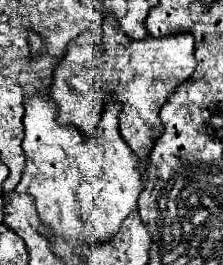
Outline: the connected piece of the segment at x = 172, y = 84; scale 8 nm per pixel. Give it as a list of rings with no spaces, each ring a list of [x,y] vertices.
[[[107,16],[103,20],[103,32],[105,32],[103,34],[103,54],[99,54],[99,50],[91,42],[91,38],[85,38],[85,36],[79,36],[79,38],[75,38],[75,40],[71,40],[67,44],[67,50],[65,50],[63,58],[59,60],[59,64],[55,68],[55,78],[53,78],[53,86],[51,86],[51,92],[57,94],[57,96],[53,96],[53,102],[57,106],[57,122],[75,126],[85,136],[91,137],[100,121],[100,112],[102,112],[100,108],[103,108],[105,94],[109,90],[111,98],[115,102],[123,104],[123,112],[119,116],[119,132],[121,132],[123,140],[131,146],[131,150],[141,160],[145,160],[149,156],[155,140],[163,132],[163,124],[159,120],[161,106],[169,98],[169,92],[173,92],[173,88],[177,88],[177,84],[183,84],[185,80],[189,80],[189,76],[193,76],[193,68],[195,68],[193,38],[191,38],[191,34],[181,34],[181,36],[179,34],[171,34],[171,36],[163,36],[163,38],[147,36],[143,40],[131,42],[119,30],[117,20],[111,18],[111,16]]]

